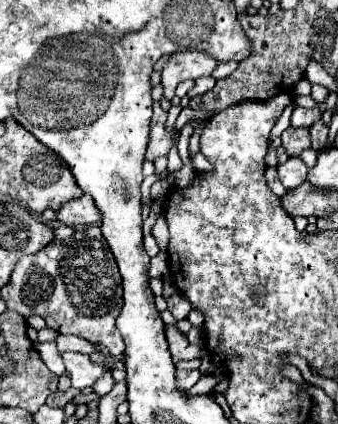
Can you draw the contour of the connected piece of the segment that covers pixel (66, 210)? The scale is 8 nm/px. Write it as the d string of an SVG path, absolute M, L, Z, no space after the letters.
M81 195L79 199L71 199L61 205L59 221L65 225L75 225L75 227L85 227L101 221L99 209L95 207L93 199L89 195Z

